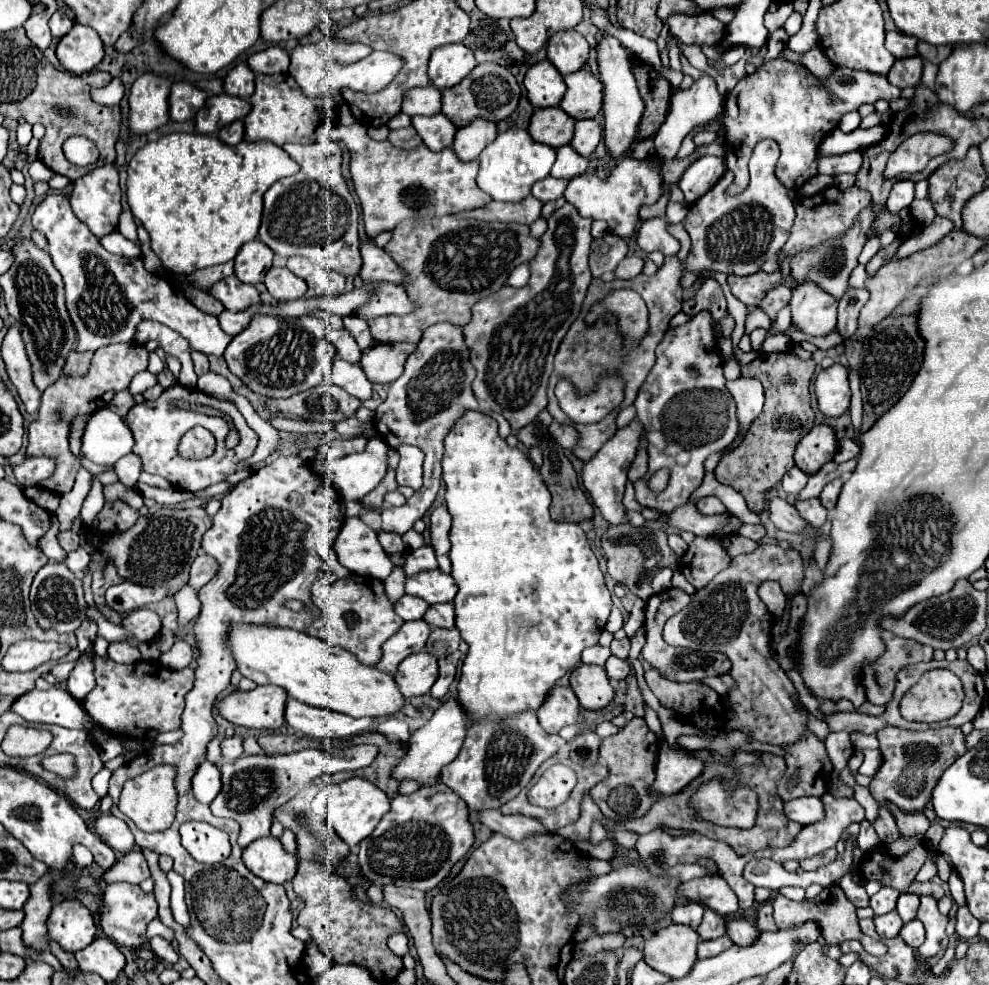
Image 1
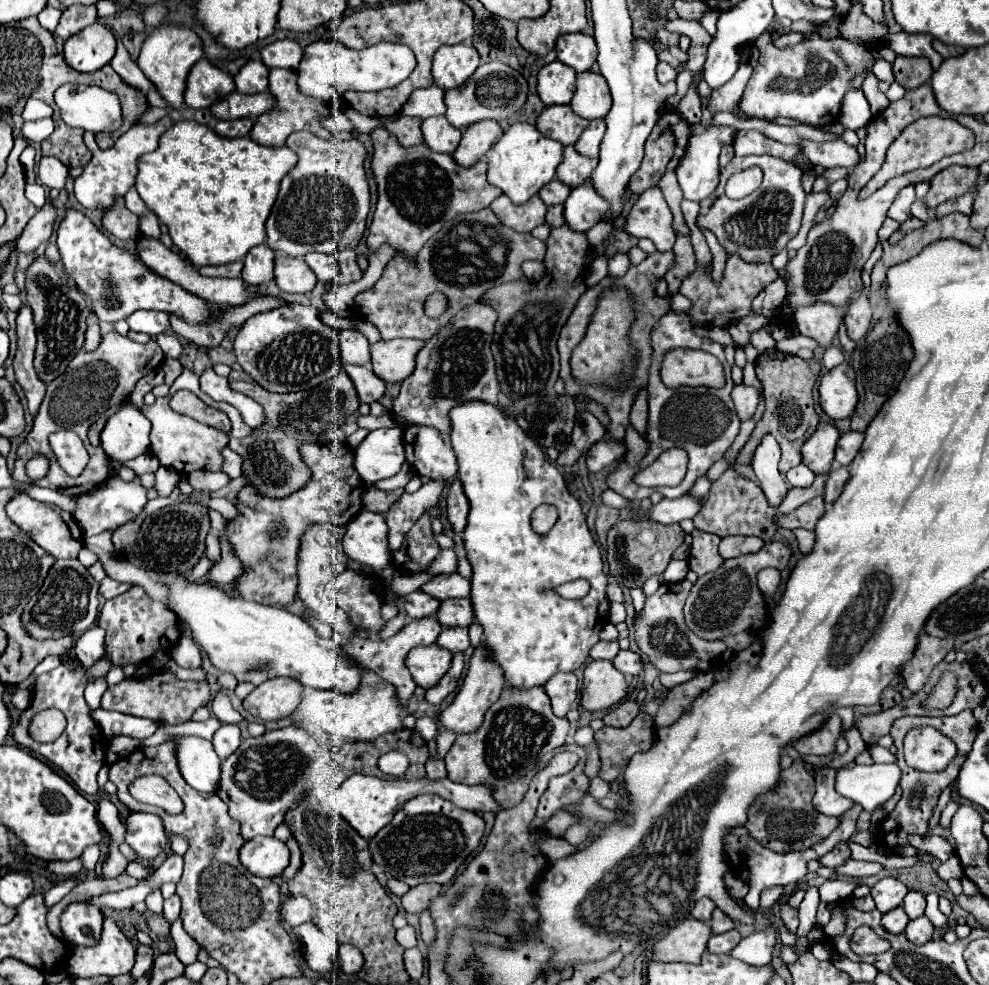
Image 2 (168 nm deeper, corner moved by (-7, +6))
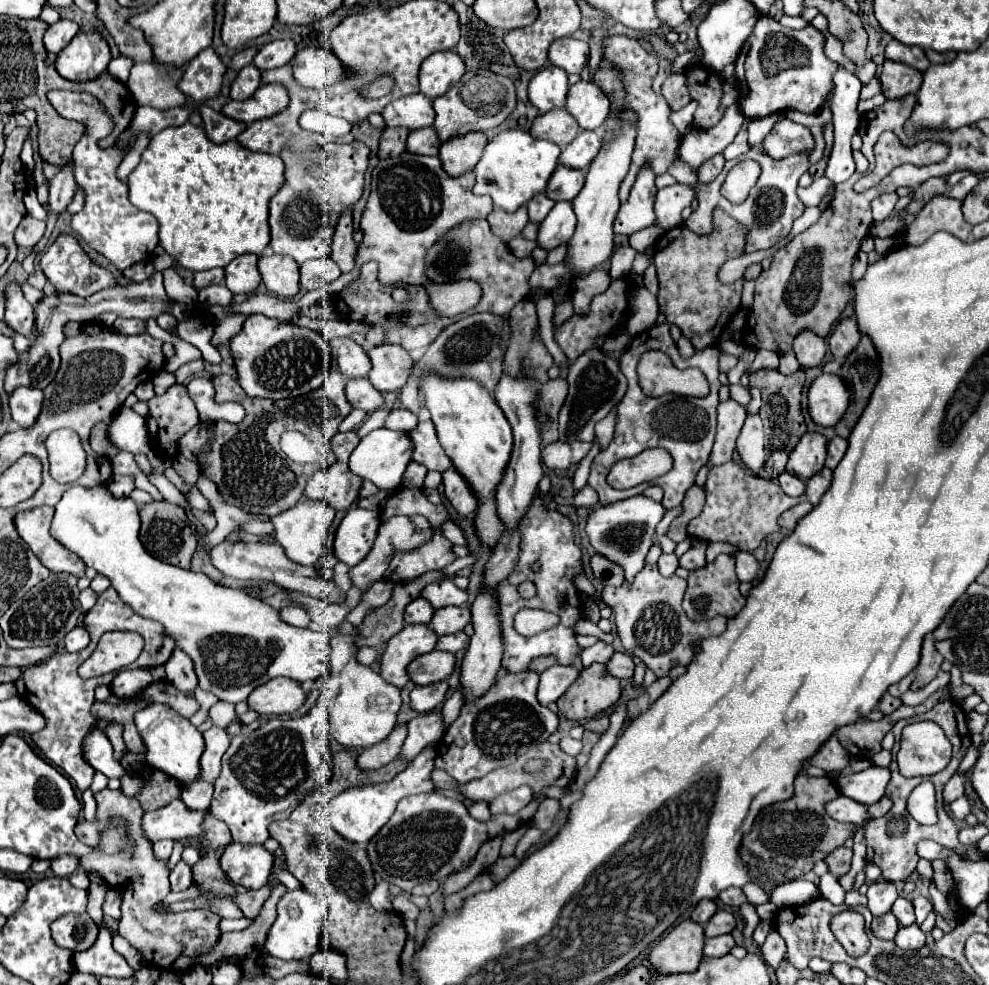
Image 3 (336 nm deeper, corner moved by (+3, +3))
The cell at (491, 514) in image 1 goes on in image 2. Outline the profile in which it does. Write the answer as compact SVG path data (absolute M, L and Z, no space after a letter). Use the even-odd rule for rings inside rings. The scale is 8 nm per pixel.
M466 402L460 404L456 408L452 408L450 412L450 420L452 420L452 434L450 434L450 442L454 448L454 454L458 458L458 478L462 482L462 488L466 492L466 498L470 500L470 514L468 514L468 524L462 532L462 540L464 540L464 548L466 548L466 556L468 562L472 566L472 590L470 590L470 600L472 600L472 608L474 608L474 620L476 624L480 624L484 628L484 648L488 650L490 660L496 660L496 664L502 668L504 672L504 686L506 688L536 688L536 686L544 686L554 674L558 672L574 672L576 668L580 668L586 658L588 658L588 650L600 640L600 630L604 628L604 624L610 618L610 600L606 596L606 586L608 586L608 578L604 574L604 562L600 556L600 548L592 538L592 532L586 526L586 516L582 514L582 508L578 504L578 500L572 496L566 480L562 478L562 474L558 472L558 468L548 462L542 454L542 450L538 448L538 444L526 436L526 432L516 424L516 420L506 418L496 406L486 404L486 402ZM540 504L552 504L558 508L558 522L556 526L548 532L548 534L536 534L530 526L530 514L534 512L534 508L538 508ZM584 578L590 582L592 590L580 598L580 600L566 600L562 598L554 588L572 580Z

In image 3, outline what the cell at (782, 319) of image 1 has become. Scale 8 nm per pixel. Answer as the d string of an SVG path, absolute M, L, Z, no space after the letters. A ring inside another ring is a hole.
M764 349L757 350L756 357L748 369L749 374L755 373L762 368L778 369L780 356L773 351Z

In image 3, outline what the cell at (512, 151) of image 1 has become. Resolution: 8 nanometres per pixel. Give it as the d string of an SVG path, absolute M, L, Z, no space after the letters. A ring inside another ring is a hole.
M522 129L502 131L486 145L482 159L474 167L474 193L490 195L496 207L514 213L518 207L526 205L534 195L546 189L546 183L558 165L558 155L560 147L548 141L538 141Z

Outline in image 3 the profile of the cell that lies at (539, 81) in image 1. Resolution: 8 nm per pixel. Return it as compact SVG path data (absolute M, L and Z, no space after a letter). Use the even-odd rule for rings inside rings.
M546 65L546 69L538 71L528 85L528 99L540 109L540 113L546 113L554 107L564 107L566 93L568 75L556 65Z

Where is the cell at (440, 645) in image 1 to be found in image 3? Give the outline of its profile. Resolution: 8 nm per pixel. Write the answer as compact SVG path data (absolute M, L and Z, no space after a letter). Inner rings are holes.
M460 631L460 633L452 633L452 635L442 635L442 637L438 637L436 649L456 653L456 651L460 651L460 649L466 649L468 643L470 643L470 637L468 637L464 631Z

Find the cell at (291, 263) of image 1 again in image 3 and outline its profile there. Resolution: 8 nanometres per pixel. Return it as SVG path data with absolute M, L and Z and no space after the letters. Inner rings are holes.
M330 257L312 259L300 265L300 285L304 289L326 289L332 281L340 277L340 269Z

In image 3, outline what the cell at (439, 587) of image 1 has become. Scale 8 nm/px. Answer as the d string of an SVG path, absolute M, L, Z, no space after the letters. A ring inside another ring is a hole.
M442 579L442 581L436 581L436 583L430 583L424 593L422 593L424 599L428 599L432 603L434 609L440 609L440 607L448 607L448 605L454 605L454 607L460 607L468 601L468 593L458 589L454 585L454 581L450 579Z

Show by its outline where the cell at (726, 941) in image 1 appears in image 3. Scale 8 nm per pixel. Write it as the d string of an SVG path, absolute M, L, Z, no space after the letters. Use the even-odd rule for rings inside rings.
M732 935L712 937L712 939L706 939L706 943L704 943L704 955L722 957L722 955L730 953L732 947L734 947L734 937Z

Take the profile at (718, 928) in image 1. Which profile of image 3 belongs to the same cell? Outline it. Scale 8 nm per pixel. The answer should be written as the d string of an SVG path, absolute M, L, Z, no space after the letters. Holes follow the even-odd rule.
M718 911L704 927L706 937L718 937L724 933L730 933L736 927L736 919L730 911Z

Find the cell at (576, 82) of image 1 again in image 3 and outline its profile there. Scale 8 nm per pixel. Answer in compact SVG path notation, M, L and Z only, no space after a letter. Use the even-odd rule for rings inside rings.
M578 81L568 91L566 109L578 121L580 129L588 129L588 131L598 129L610 113L608 107L610 107L608 97L592 81Z

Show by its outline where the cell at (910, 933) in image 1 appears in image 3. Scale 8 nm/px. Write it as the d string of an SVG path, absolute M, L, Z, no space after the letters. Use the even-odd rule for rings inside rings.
M914 923L914 925L908 925L908 927L900 927L898 933L896 933L894 943L900 949L918 949L918 947L924 947L926 945L926 935Z

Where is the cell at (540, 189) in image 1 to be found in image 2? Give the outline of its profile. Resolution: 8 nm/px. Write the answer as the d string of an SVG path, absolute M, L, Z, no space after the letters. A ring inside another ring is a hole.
M554 178L554 180L550 180L550 184L546 184L546 188L542 188L540 198L544 200L546 206L552 206L552 204L566 202L568 194L570 194L570 188L566 188L566 184L562 184L558 178Z

